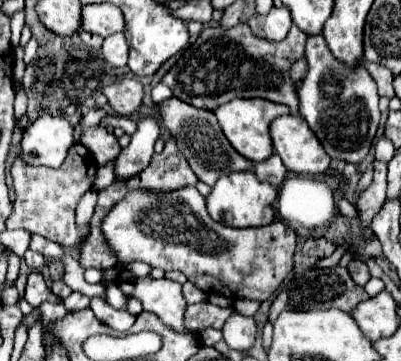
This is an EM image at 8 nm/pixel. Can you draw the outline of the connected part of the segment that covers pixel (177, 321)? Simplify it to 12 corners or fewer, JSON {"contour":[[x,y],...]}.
{"contour":[[121,270],[117,286],[177,332],[187,304],[181,284]]}

